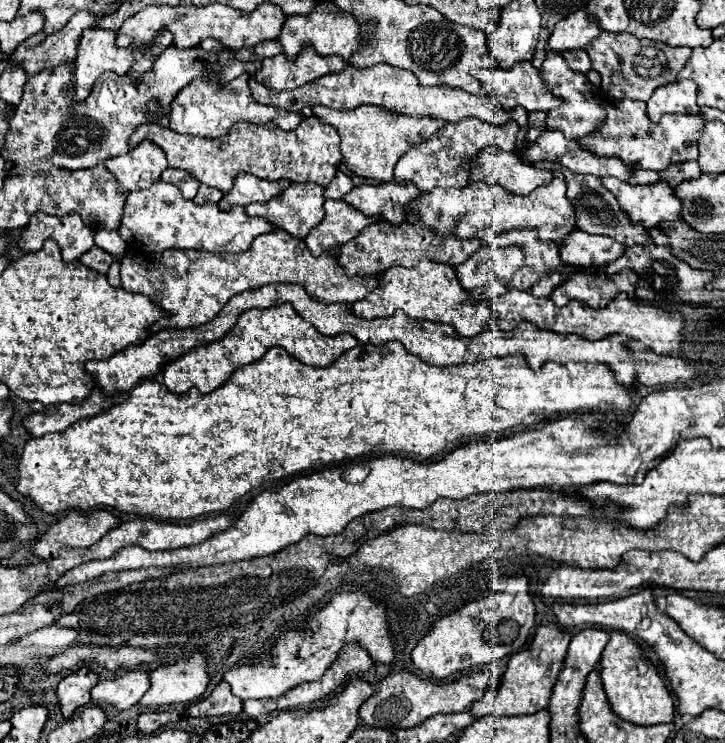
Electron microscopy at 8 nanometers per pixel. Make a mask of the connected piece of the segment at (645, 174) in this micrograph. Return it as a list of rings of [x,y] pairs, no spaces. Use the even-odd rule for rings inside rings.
[[[637,170],[633,172],[633,176],[629,178],[629,184],[651,184],[657,182],[659,174],[657,172],[649,172],[649,170]]]

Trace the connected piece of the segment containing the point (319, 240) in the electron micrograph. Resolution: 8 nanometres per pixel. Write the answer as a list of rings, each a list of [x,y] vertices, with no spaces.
[[[327,200],[325,218],[321,220],[319,226],[315,226],[309,232],[309,236],[305,238],[305,244],[317,256],[321,256],[323,252],[337,254],[345,242],[359,236],[363,228],[373,222],[375,220],[361,216],[361,212],[349,210],[349,206],[343,200]]]

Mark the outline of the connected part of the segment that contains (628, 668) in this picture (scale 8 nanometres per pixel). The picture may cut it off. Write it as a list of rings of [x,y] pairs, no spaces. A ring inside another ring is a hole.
[[[617,630],[611,632],[611,638],[609,638],[609,642],[603,650],[603,658],[601,658],[601,680],[603,680],[609,704],[619,718],[629,720],[633,724],[653,726],[653,724],[671,722],[675,716],[673,696],[669,694],[663,678],[659,676],[659,670],[655,666],[651,666],[647,670],[647,674],[639,674],[637,664],[635,664],[637,652],[641,652],[641,648],[635,638],[629,638]]]

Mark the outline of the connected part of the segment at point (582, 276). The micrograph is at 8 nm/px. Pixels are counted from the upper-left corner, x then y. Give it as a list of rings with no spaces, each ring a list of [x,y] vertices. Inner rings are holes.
[[[589,268],[573,274],[573,278],[557,288],[551,298],[559,306],[565,306],[567,300],[581,300],[597,310],[605,308],[621,292],[625,292],[629,298],[635,298],[635,284],[635,272],[621,270],[619,274],[607,278],[603,268]]]

